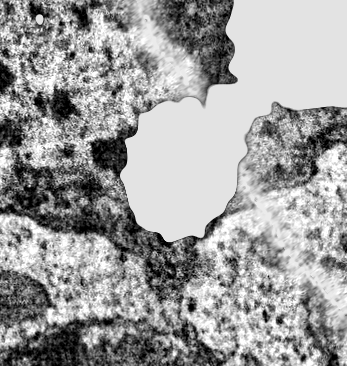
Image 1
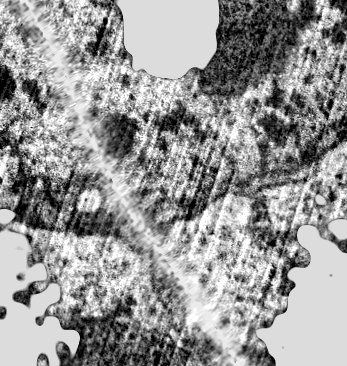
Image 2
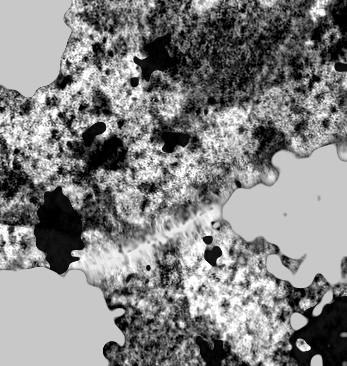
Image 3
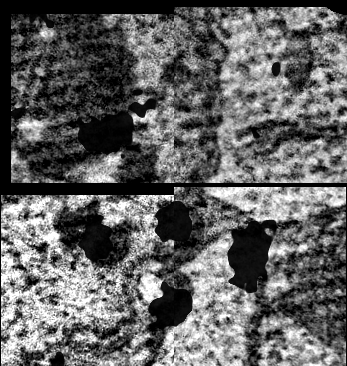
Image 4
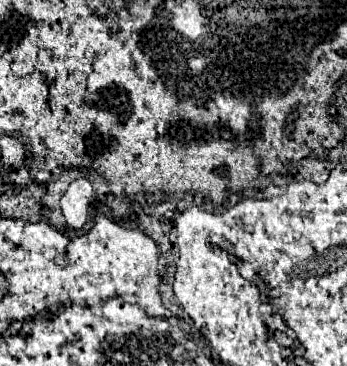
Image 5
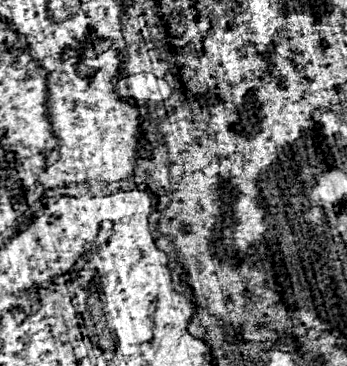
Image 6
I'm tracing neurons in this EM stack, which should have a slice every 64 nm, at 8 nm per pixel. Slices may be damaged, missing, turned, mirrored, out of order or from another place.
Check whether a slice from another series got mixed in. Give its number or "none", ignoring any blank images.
none

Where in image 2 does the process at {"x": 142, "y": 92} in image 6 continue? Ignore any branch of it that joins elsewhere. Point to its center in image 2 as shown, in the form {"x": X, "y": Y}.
{"x": 89, "y": 200}

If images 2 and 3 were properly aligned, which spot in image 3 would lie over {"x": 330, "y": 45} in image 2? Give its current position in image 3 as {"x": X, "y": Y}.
{"x": 327, "y": 59}

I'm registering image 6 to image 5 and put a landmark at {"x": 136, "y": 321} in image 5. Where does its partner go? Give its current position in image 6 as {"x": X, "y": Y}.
{"x": 33, "y": 157}

